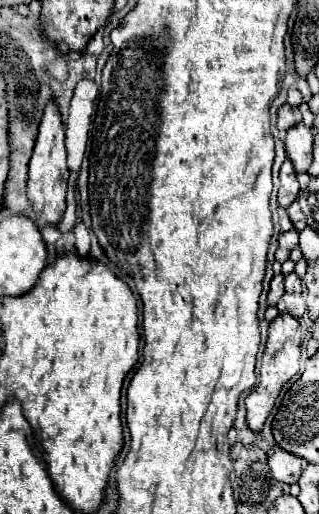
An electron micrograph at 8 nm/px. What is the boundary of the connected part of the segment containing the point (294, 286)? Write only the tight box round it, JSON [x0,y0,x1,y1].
[285,272,301,294]

